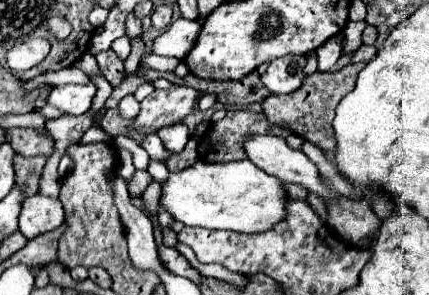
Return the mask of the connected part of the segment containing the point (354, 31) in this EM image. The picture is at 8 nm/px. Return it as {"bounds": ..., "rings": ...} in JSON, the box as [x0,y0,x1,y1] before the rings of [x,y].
{"bounds":[343,21,367,53],"rings":[[[361,21],[361,23],[357,23],[357,25],[347,25],[347,27],[343,29],[343,33],[345,33],[343,53],[351,53],[351,51],[359,49],[359,45],[361,45],[361,31],[363,31],[365,27],[367,27],[367,25]]]}

